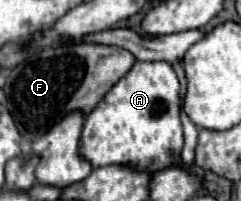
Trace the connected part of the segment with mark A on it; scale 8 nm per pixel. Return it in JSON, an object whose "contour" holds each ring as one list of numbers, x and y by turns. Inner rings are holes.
{"contour":[[137,61,85,119,79,157,91,163,91,167,125,165,155,167,155,171,163,171,179,165,179,155,183,149,179,91,179,79,169,63]]}

